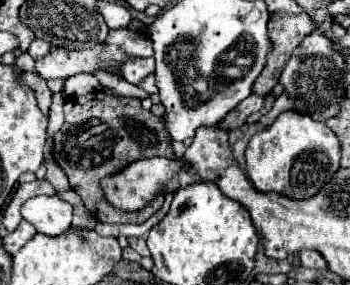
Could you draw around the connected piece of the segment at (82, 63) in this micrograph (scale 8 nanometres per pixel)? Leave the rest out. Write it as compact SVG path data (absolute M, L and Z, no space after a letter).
M97 44L93 50L75 50L67 52L63 48L53 48L51 54L37 60L37 74L43 78L69 78L81 72L95 72L99 70L97 58L103 44Z

